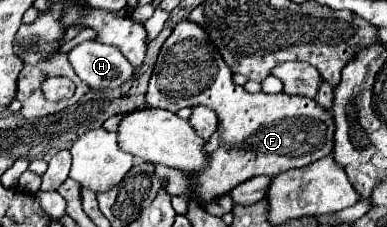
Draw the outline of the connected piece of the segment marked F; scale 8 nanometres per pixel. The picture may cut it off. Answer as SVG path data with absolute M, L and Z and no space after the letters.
M180 21L164 41L152 71L146 107L180 111L182 107L206 105L218 115L218 129L206 141L210 165L196 179L196 201L226 195L232 187L256 175L278 175L282 171L310 165L334 149L332 113L314 99L290 97L286 93L250 95L232 83L232 71L210 43L206 31L190 21Z

